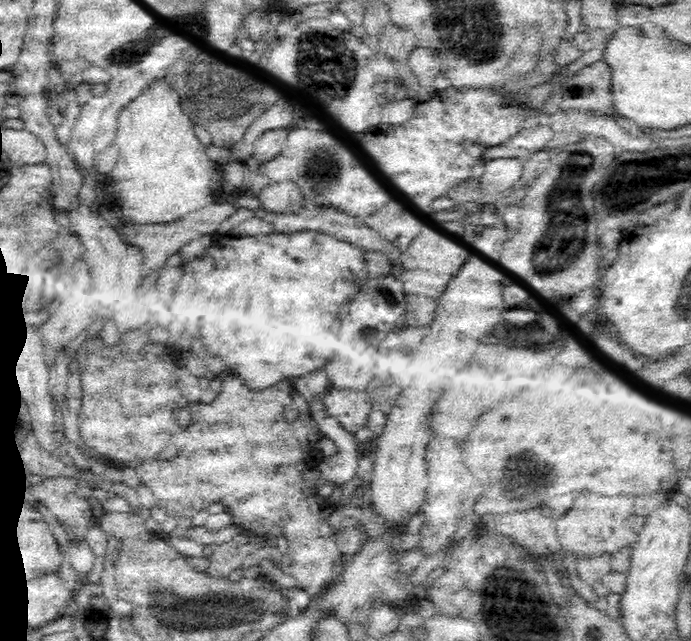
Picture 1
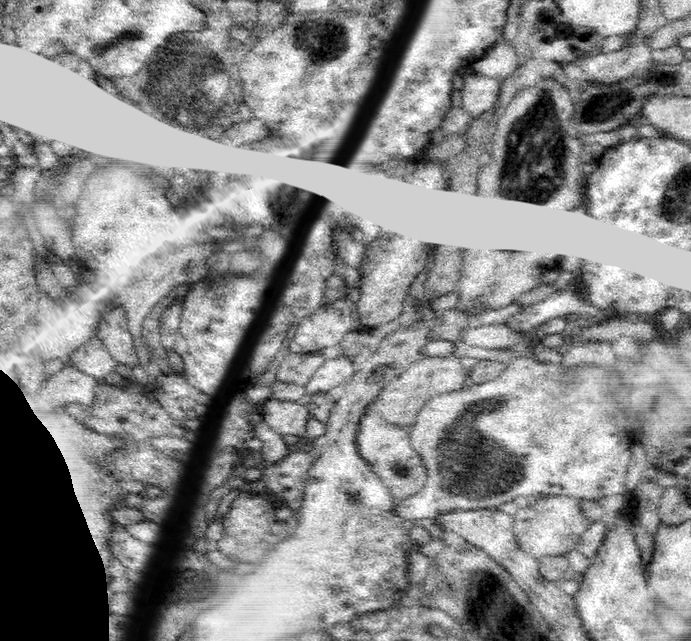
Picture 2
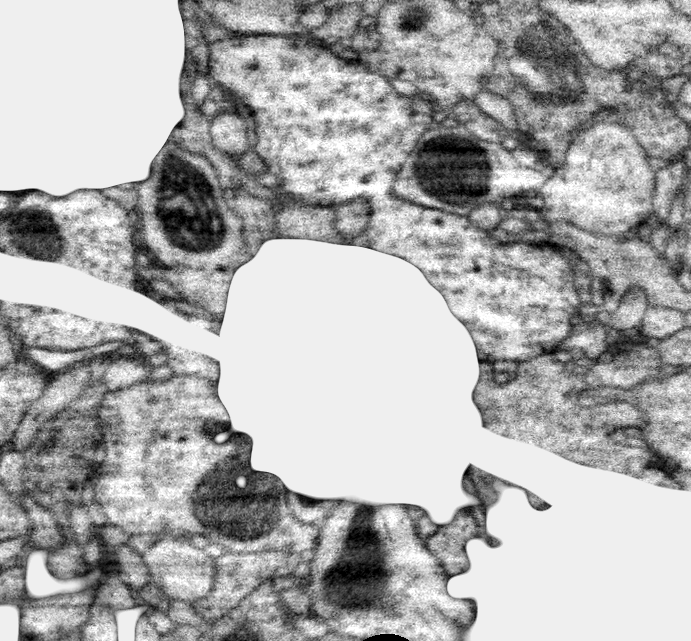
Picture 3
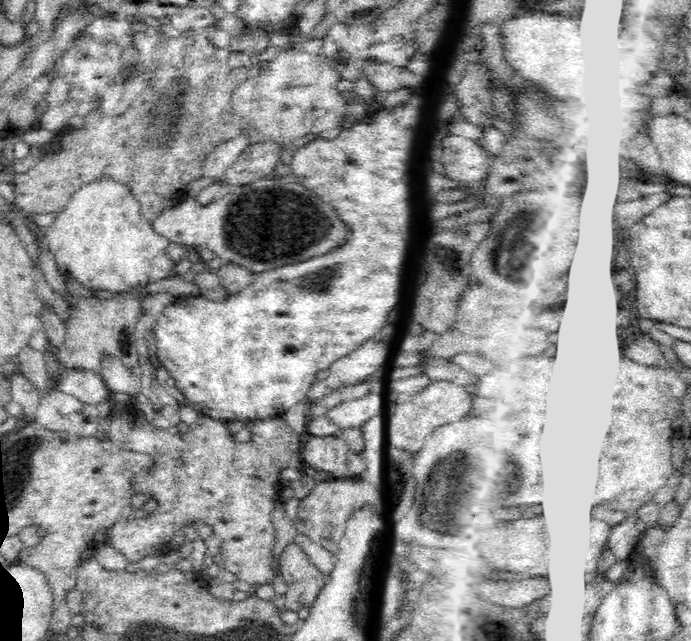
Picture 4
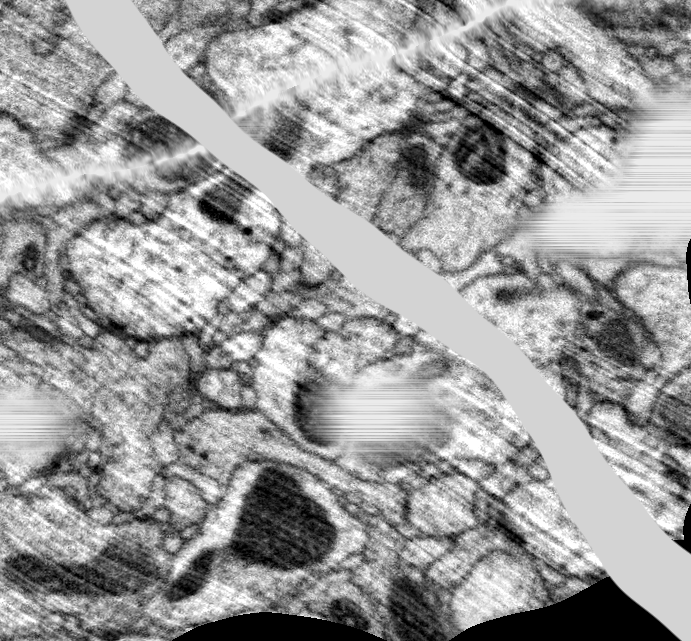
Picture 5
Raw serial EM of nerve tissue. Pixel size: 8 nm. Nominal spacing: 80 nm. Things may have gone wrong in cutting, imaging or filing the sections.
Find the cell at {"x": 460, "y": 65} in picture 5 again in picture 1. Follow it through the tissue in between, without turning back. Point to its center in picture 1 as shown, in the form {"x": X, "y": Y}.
{"x": 499, "y": 176}

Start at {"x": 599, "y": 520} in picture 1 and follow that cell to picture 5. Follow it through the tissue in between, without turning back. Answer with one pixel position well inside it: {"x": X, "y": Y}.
{"x": 447, "y": 505}

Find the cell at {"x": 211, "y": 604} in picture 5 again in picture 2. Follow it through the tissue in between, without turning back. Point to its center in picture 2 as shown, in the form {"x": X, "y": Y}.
{"x": 346, "y": 565}

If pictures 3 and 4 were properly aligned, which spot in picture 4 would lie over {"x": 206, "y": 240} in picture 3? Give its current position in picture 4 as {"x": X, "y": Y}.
{"x": 511, "y": 269}

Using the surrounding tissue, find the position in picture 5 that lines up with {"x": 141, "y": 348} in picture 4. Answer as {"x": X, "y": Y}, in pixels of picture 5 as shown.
{"x": 50, "y": 260}

